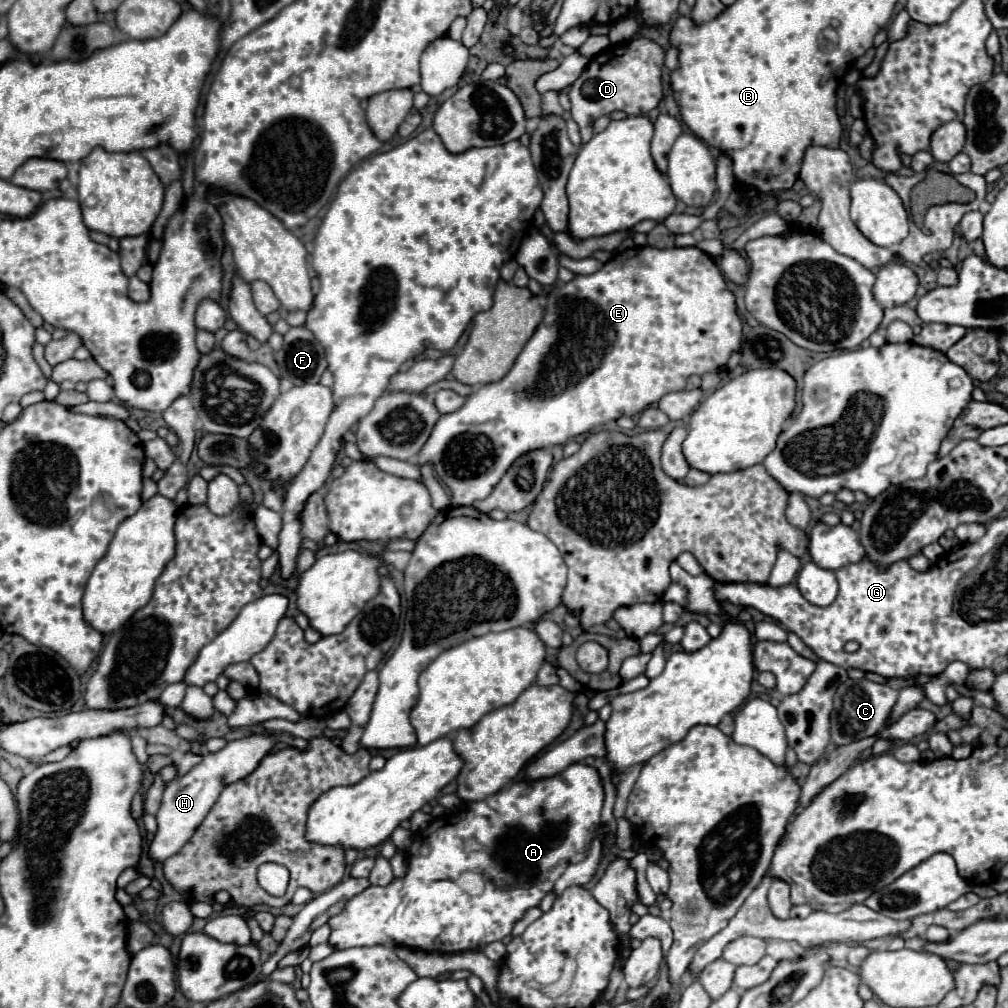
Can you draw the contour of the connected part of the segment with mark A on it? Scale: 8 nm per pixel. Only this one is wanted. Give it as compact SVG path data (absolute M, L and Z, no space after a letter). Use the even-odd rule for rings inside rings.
M573 763L555 777L533 783L513 783L483 801L469 803L459 815L433 821L413 835L413 843L407 851L409 871L403 879L393 879L387 887L371 885L361 897L353 897L339 915L329 919L329 943L335 949L359 945L395 947L401 943L421 951L439 953L439 949L443 949L447 953L459 953L467 949L479 951L493 941L501 941L509 935L515 921L519 921L527 909L537 907L553 889L553 883L569 861L573 861L577 853L579 859L587 855L593 835L601 825L603 799L605 789L599 771L585 763ZM465 871L475 871L485 877L485 891L481 895L471 897L459 889L457 879Z

